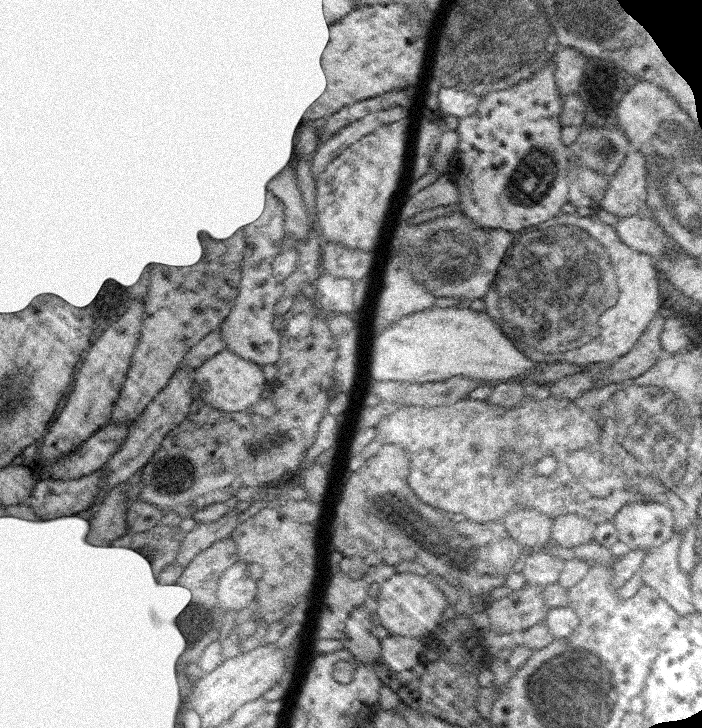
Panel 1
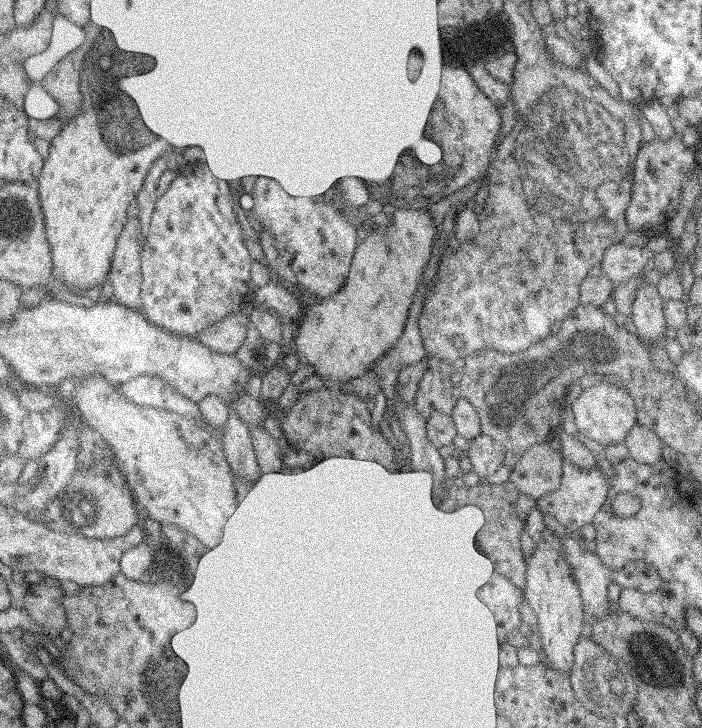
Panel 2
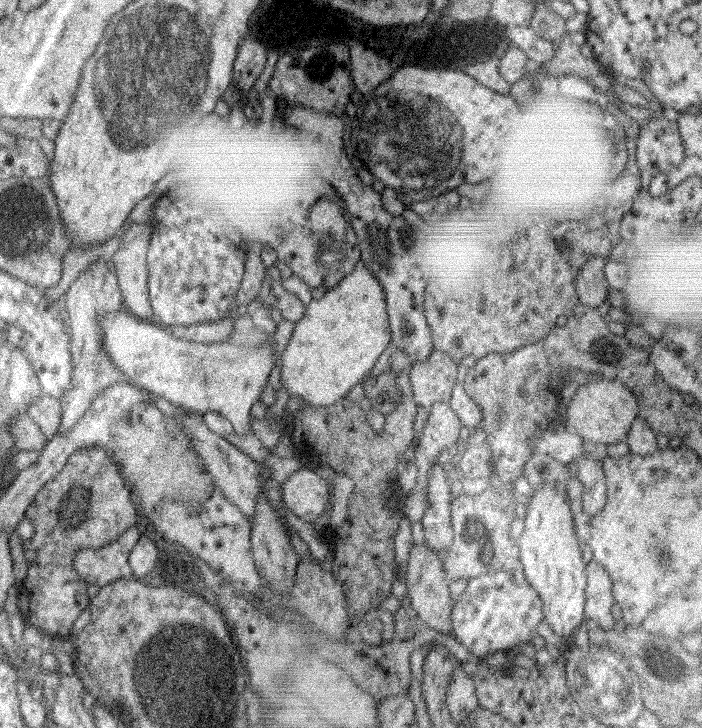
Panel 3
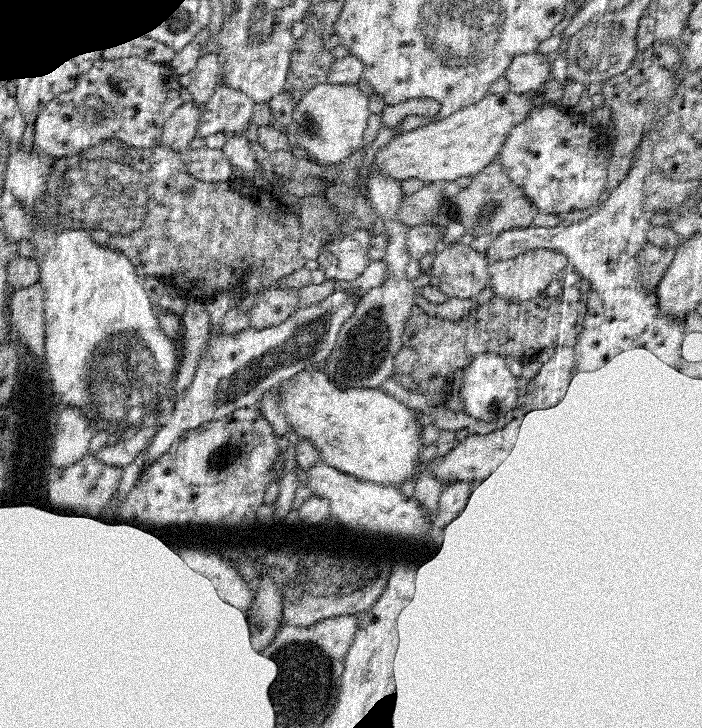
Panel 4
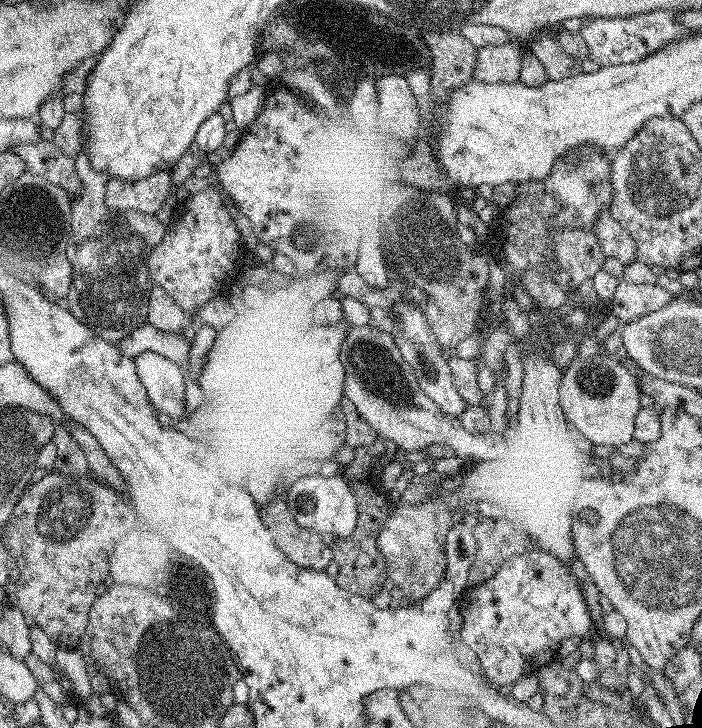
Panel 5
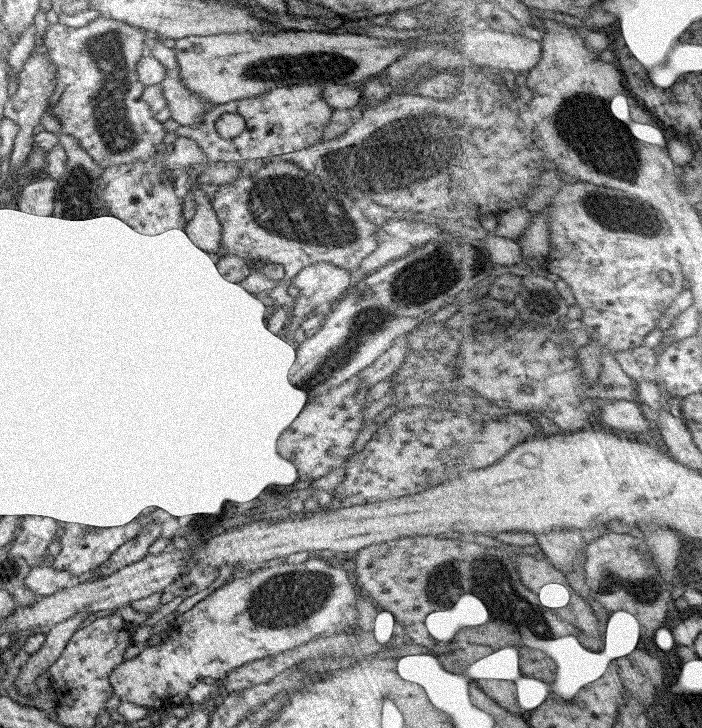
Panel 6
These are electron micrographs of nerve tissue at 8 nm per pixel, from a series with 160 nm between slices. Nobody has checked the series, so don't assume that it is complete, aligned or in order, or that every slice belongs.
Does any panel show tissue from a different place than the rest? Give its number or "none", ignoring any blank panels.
6

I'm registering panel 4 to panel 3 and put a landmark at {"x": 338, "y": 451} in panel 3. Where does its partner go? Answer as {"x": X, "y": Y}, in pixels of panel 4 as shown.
{"x": 437, "y": 380}

